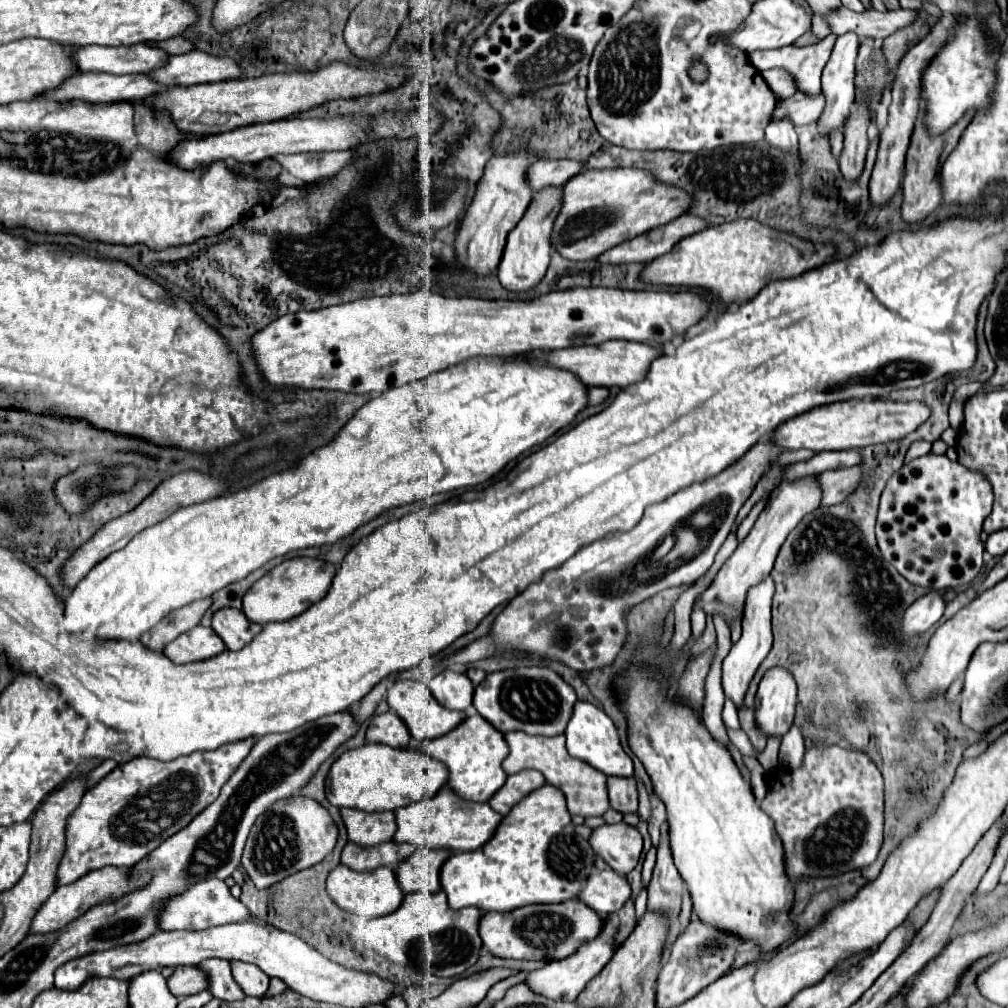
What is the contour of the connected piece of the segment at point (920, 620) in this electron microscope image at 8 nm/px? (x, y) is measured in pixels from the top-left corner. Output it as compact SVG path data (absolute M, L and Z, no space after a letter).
M930 593L926 597L916 599L912 603L902 619L902 633L912 637L912 635L922 635L926 633L932 625L938 623L938 619L944 613L944 599L938 593Z

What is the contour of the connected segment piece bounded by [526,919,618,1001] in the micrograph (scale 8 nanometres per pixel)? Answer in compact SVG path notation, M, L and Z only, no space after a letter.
M604 919L604 925L602 925L602 931L598 937L594 937L592 941L584 943L576 953L572 953L568 959L558 959L558 961L548 961L542 969L536 969L528 975L526 983L536 989L536 993L542 993L542 995L548 995L550 999L564 999L564 1001L574 1001L582 991L584 987L608 965L608 961L612 959L612 955L616 953L618 945L616 945L616 933L618 933L618 927L610 921L610 919Z

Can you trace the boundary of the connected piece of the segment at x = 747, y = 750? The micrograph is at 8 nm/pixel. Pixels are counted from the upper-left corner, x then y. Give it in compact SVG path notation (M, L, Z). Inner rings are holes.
M726 728L728 737L732 744L736 746L742 755L757 758L759 753L752 746L748 736L743 730L731 730Z

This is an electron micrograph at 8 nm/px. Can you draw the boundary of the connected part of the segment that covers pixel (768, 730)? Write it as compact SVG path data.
M774 667L766 671L756 693L756 723L764 735L784 735L798 703L798 687L790 671Z

